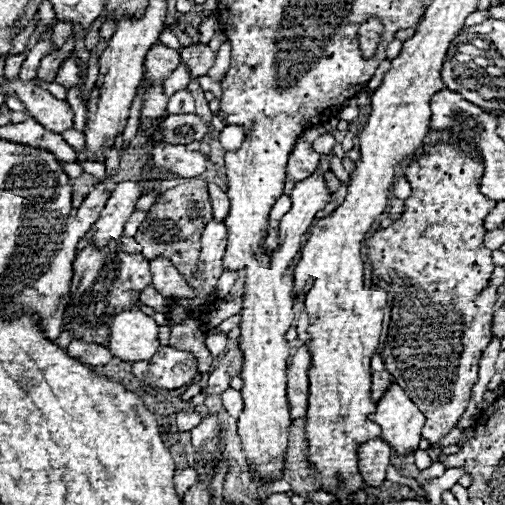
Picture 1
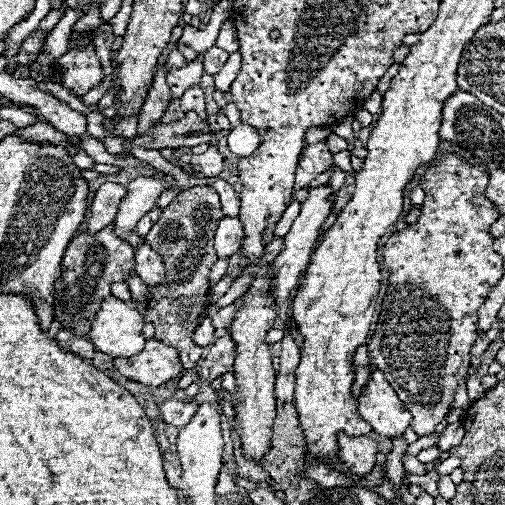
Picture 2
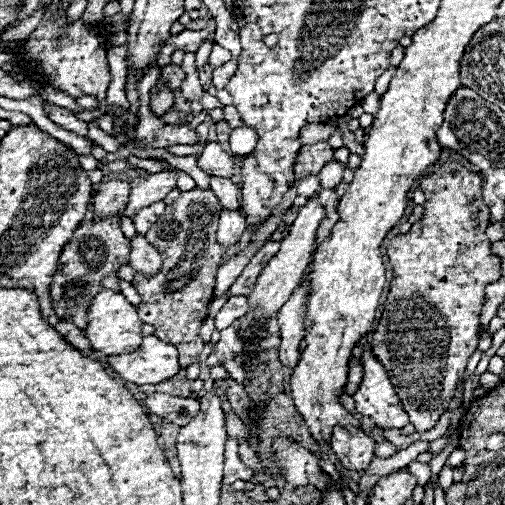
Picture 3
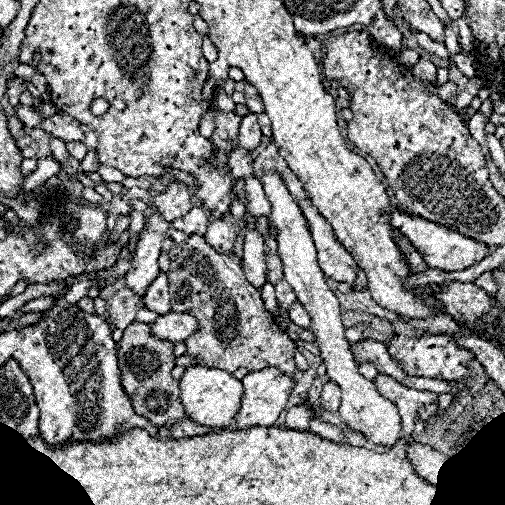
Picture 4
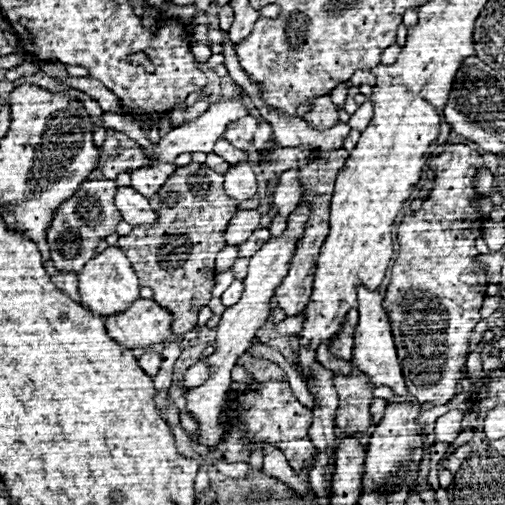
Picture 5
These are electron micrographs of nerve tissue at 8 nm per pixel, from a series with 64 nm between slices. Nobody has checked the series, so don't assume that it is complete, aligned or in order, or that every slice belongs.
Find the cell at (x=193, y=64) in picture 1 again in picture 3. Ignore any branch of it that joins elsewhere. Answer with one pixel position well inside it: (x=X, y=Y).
(x=219, y=56)

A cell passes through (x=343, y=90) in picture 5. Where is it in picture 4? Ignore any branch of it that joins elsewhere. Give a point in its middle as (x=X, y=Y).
(x=222, y=101)

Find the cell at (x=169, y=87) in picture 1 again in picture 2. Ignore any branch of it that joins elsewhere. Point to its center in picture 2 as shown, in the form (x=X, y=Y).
(x=179, y=80)

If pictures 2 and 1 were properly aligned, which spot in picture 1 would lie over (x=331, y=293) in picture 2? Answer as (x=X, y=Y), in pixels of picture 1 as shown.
(x=343, y=296)

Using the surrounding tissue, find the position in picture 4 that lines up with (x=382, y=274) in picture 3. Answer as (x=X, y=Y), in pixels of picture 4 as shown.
(x=362, y=164)

